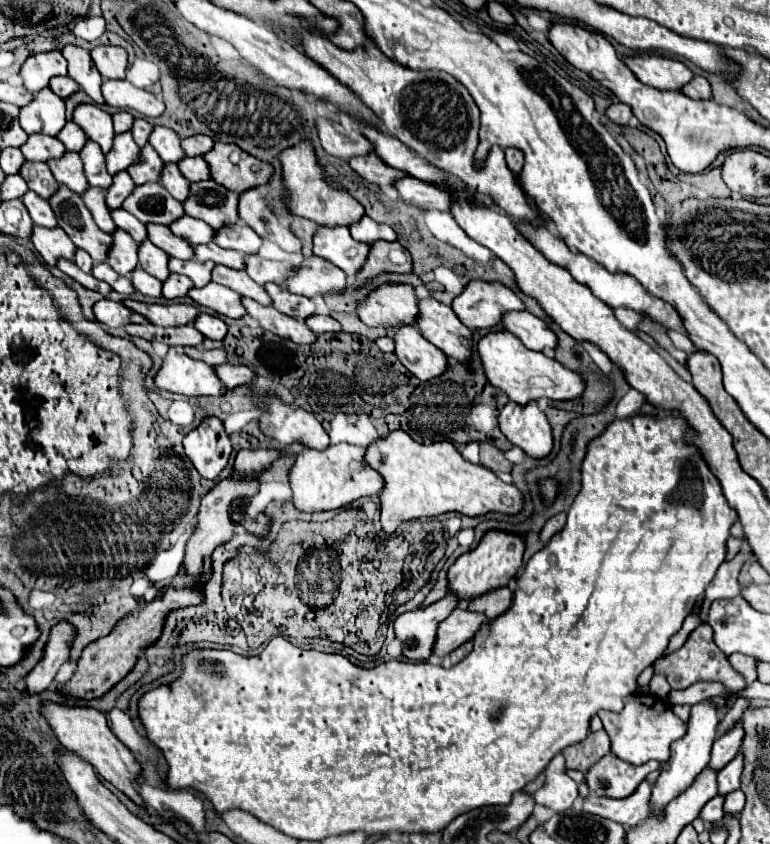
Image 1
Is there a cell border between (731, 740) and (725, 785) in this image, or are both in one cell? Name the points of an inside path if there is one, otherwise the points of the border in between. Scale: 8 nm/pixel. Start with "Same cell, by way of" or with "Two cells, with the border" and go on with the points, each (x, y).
Two cells, with the border (719, 770), (722, 770), (722, 767), (725, 767), (727, 764), (729, 764), (730, 761), (733, 761), (734, 757), (737, 756), (739, 752), (741, 752)

